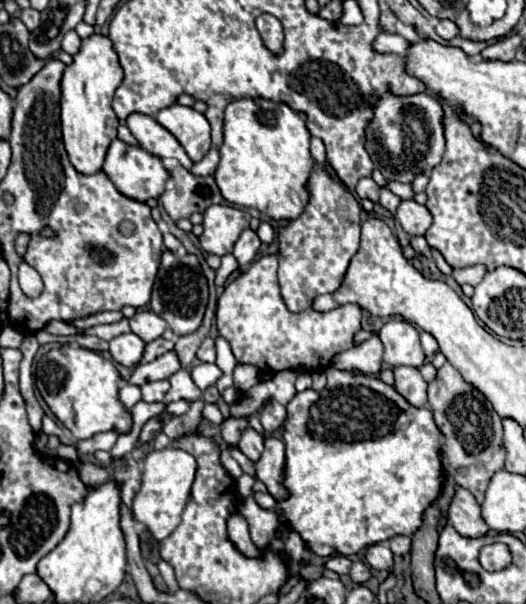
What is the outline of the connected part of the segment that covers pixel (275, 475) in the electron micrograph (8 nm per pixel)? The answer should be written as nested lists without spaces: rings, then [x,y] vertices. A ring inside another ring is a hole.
[[[265,435],[265,449],[261,457],[253,463],[257,479],[265,483],[267,491],[281,495],[281,463],[285,463],[285,445],[273,435]]]

